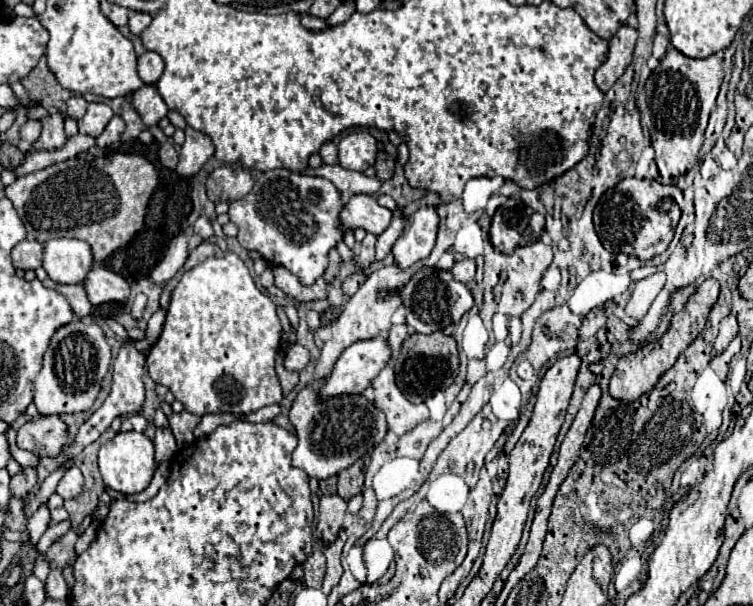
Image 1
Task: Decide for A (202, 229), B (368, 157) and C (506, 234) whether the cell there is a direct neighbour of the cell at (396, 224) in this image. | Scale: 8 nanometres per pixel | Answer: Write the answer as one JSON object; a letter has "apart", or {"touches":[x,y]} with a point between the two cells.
{"A":"apart","B":"apart","C":"apart"}

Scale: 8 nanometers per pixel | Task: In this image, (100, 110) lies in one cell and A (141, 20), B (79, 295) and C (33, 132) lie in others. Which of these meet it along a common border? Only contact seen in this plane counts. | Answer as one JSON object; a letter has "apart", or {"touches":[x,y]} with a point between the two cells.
{"A":"apart","B":"apart","C":"apart"}

